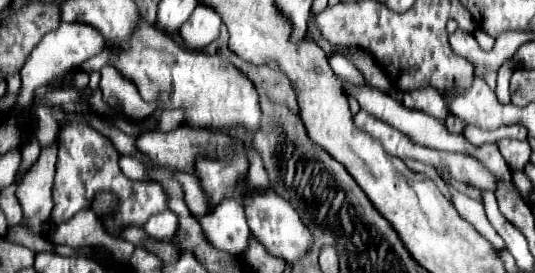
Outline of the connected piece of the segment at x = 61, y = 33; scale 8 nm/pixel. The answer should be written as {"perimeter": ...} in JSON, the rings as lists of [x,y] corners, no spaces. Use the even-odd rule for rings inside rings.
{"perimeter":[[[62,23],[56,31],[48,33],[30,53],[30,59],[26,61],[26,65],[22,67],[20,75],[22,75],[22,97],[16,103],[16,111],[28,111],[32,107],[32,97],[36,87],[44,87],[48,85],[54,77],[64,75],[66,71],[70,71],[74,65],[86,61],[92,55],[98,55],[104,49],[104,37],[100,37],[100,33],[96,33],[96,29],[92,29],[90,25],[80,25],[80,23]]]}

